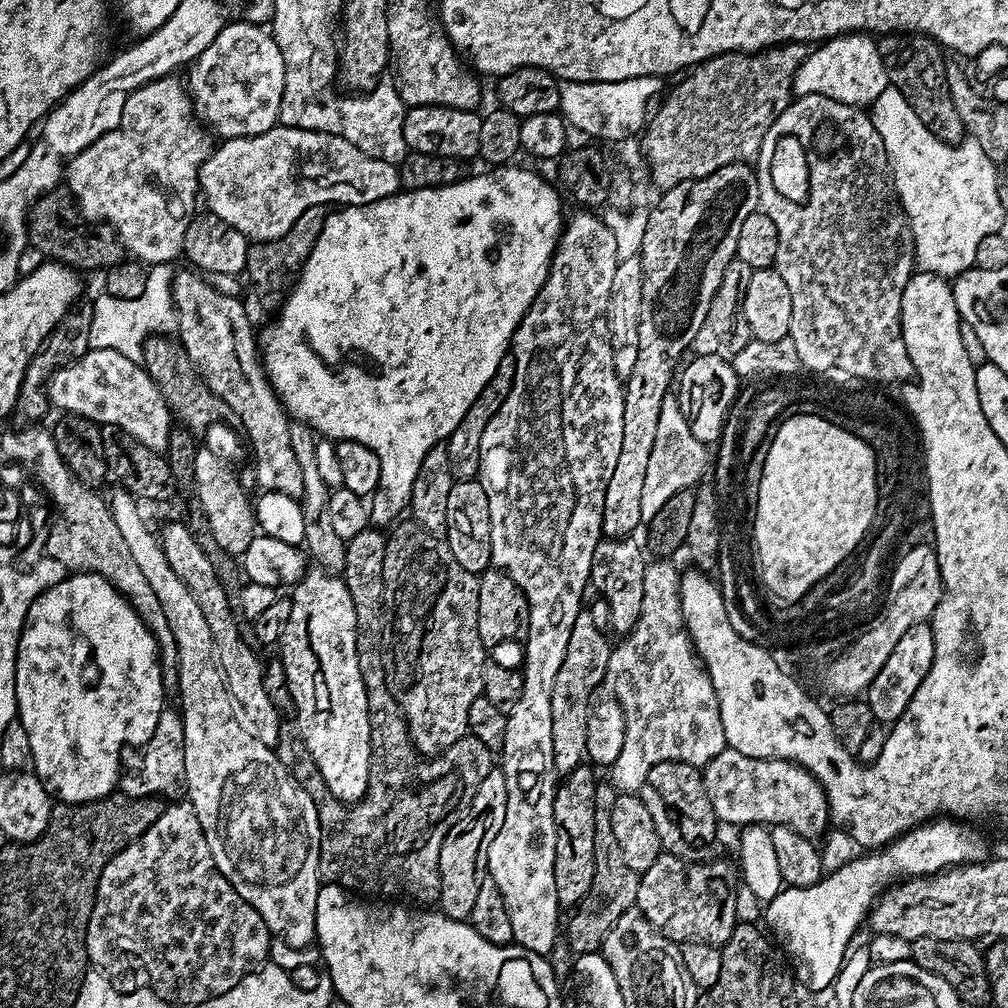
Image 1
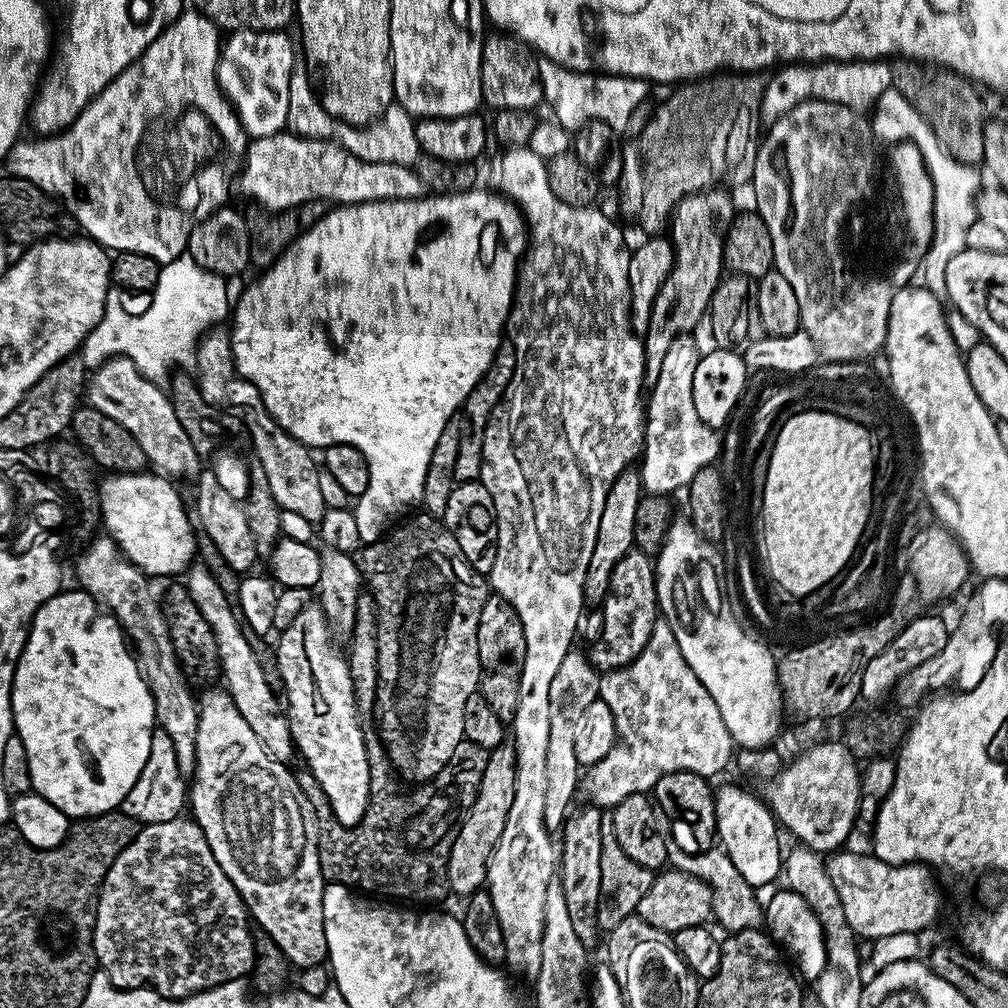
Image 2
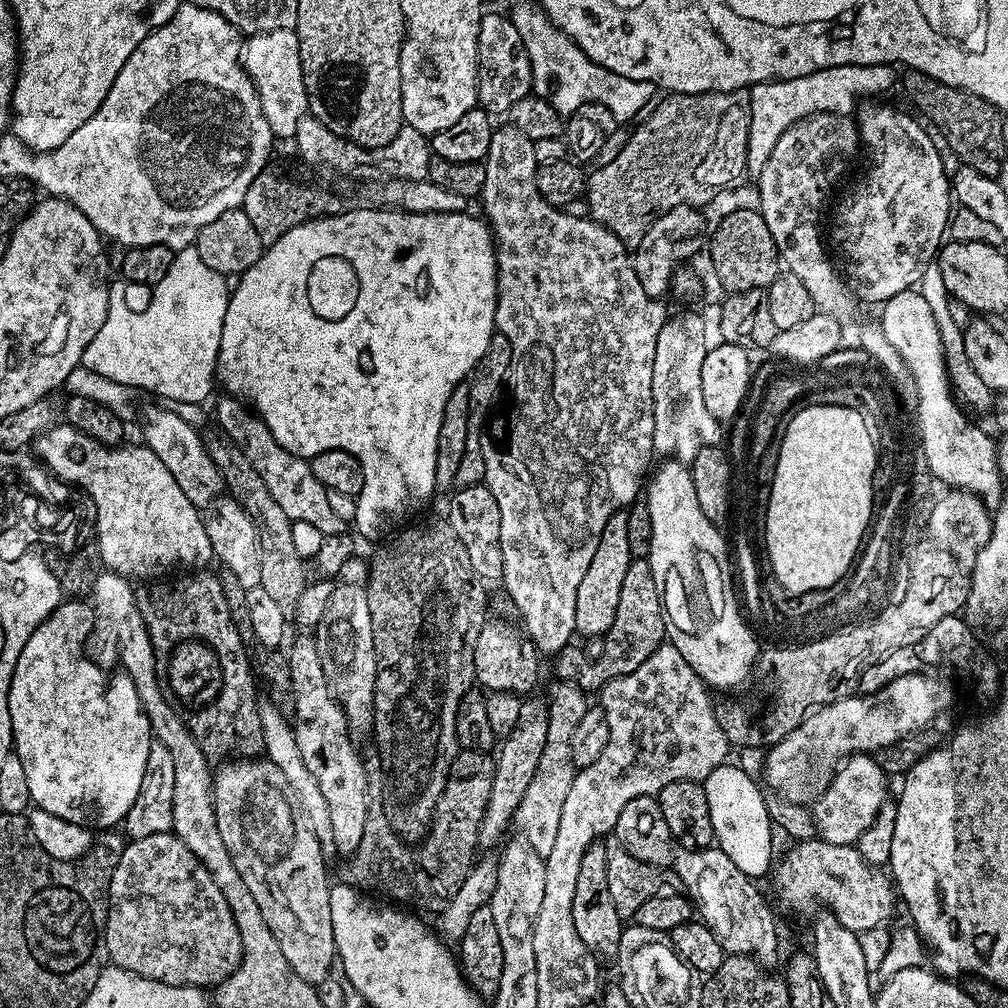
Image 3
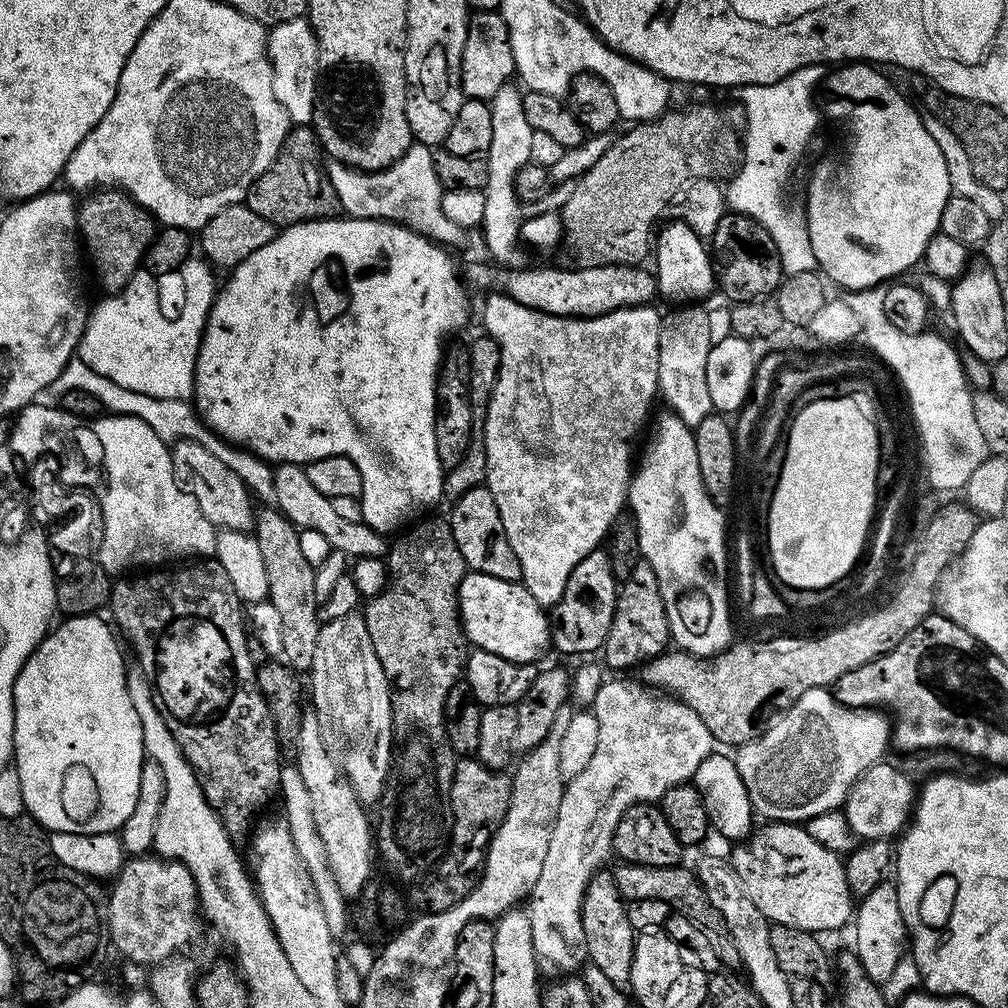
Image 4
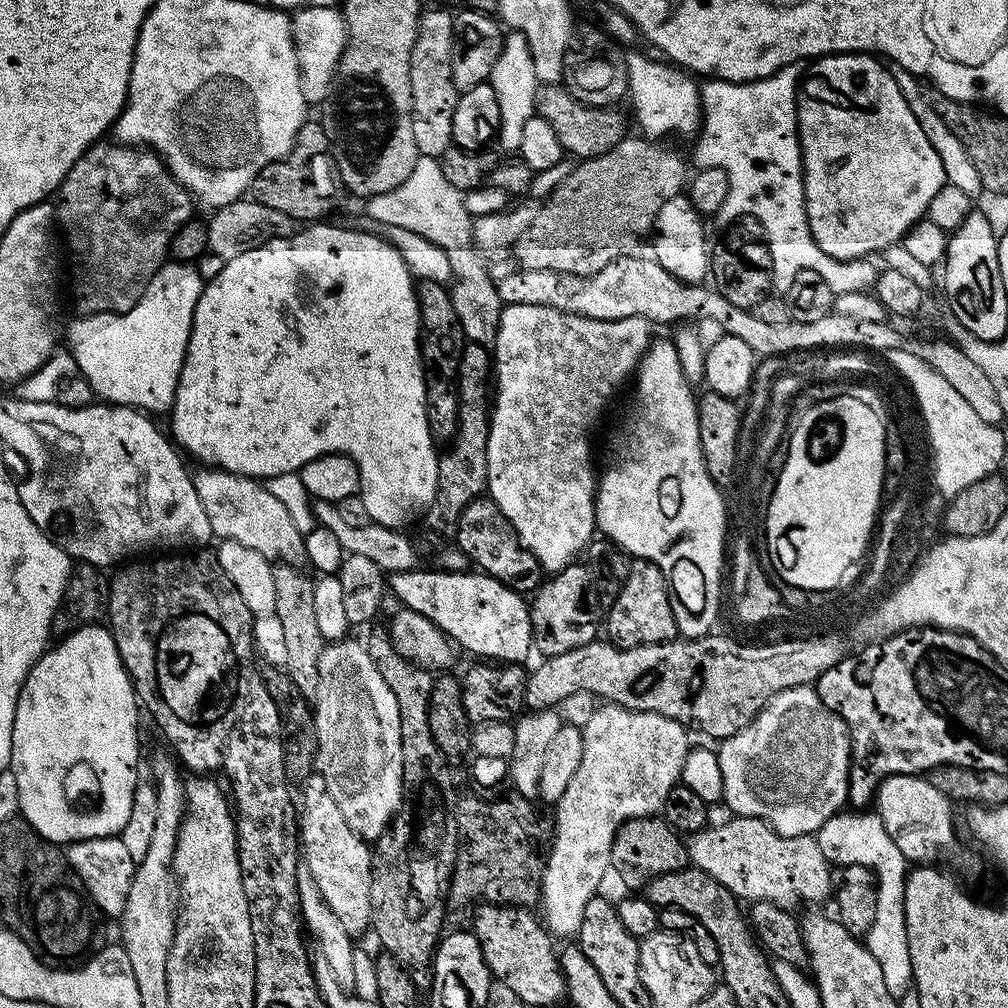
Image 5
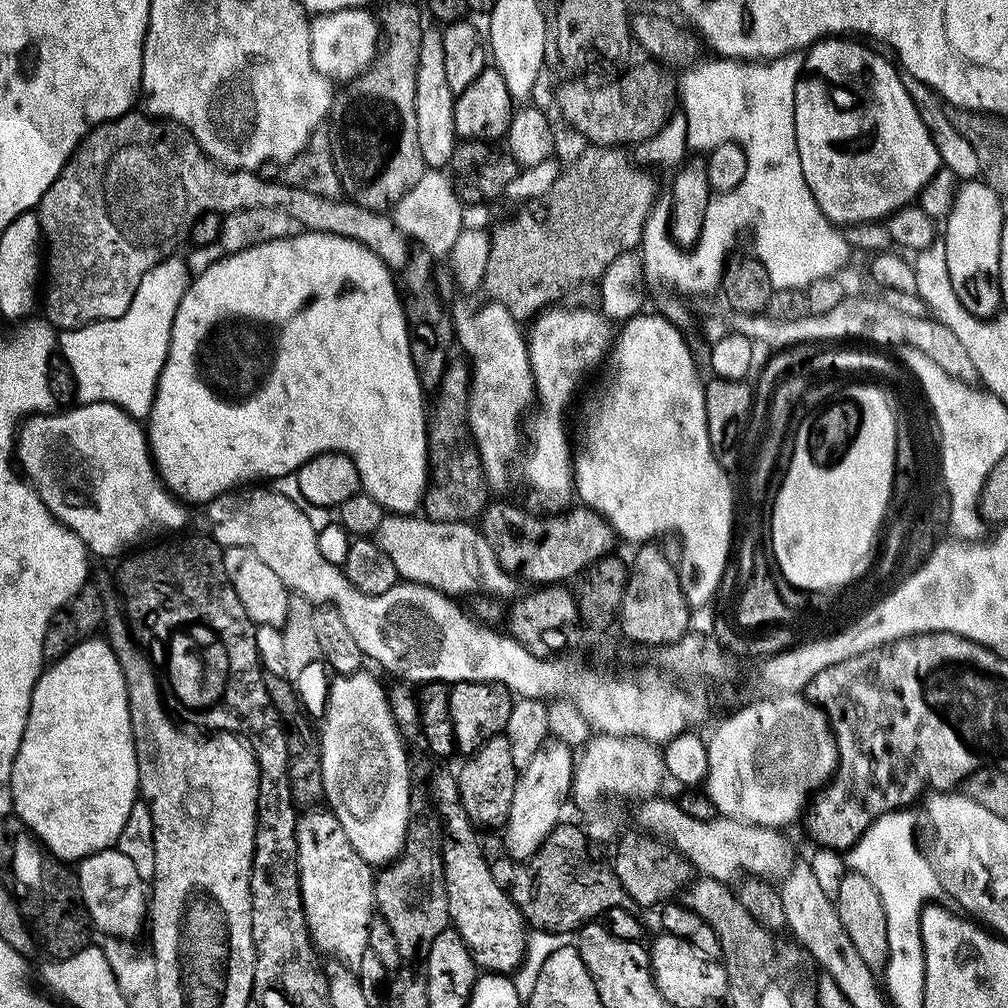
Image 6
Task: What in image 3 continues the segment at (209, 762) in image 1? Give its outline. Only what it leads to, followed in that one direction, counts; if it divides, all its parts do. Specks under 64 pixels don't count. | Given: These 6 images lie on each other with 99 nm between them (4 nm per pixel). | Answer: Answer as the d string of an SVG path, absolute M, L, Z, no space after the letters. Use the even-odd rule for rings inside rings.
M267 758L233 760L236 760L233 764L224 764L220 769L217 767L212 777L212 805L218 832L222 834L222 842L226 842L226 850L230 850L234 870L242 874L246 890L250 890L254 902L258 902L258 907L262 909L266 926L270 926L274 938L278 938L278 946L282 946L282 954L286 962L290 962L290 970L294 970L294 974L306 983L317 986L330 976L332 964L334 968L337 959L334 926L330 926L330 879L324 873L326 857L308 821L298 819L294 797L282 770L278 770L278 766Z

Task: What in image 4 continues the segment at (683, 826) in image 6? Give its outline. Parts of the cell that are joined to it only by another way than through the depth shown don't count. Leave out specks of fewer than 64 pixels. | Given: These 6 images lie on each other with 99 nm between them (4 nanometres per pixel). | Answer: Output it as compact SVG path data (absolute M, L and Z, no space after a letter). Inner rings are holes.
M768 822L765 828L757 827L747 837L746 842L735 845L730 855L730 863L735 868L738 878L746 886L750 894L750 902L762 910L762 914L772 924L781 924L787 928L806 930L813 934L832 932L854 916L854 897L852 887L846 880L844 860L835 852L831 852L822 842L810 838L807 827L796 822Z

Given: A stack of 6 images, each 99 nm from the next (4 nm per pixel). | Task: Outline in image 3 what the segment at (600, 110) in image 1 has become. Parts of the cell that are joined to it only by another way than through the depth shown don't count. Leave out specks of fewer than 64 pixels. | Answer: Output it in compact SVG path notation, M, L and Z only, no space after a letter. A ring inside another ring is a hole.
M539 3L516 4L510 9L510 15L514 26L518 26L518 34L530 58L532 92L543 100L548 100L561 117L567 118L586 102L598 102L606 106L610 114L614 114L617 123L629 123L635 119L634 116L639 117L653 103L653 84L622 78L586 58L580 47L559 26L553 24Z

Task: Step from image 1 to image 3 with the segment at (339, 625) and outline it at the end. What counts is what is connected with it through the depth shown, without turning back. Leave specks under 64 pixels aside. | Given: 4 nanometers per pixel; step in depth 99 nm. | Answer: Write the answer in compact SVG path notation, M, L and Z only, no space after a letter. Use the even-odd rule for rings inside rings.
M315 639L298 641L287 657L296 703L294 727L298 750L302 750L302 759L310 774L314 774L326 798L326 810L330 810L330 827L334 830L337 853L351 854L358 848L358 842L362 842L362 834L366 830L370 776L361 753L352 745L353 737L340 703L328 689Z

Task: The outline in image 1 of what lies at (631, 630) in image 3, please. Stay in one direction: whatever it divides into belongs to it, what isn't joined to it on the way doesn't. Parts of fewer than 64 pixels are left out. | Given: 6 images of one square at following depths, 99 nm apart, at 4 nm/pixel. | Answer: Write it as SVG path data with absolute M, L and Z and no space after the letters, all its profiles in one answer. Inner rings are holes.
M601 538L594 550L592 559L591 587L597 588L599 599L609 604L609 622L611 631L623 638L638 622L638 614L642 612L642 589L646 579L649 561L644 560L645 549L636 538Z

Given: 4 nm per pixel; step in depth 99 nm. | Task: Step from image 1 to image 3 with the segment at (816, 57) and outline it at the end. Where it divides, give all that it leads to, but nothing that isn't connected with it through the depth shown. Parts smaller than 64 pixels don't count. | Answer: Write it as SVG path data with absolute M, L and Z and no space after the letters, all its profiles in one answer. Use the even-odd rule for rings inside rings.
M847 64L846 66L830 66L826 70L818 70L814 74L806 74L802 78L789 80L770 80L766 84L754 84L750 89L752 98L752 117L750 118L750 134L748 135L748 172L759 174L770 152L798 121L805 120L819 112L851 113L852 103L859 96L876 98L879 92L888 92L897 87L898 72L891 64Z

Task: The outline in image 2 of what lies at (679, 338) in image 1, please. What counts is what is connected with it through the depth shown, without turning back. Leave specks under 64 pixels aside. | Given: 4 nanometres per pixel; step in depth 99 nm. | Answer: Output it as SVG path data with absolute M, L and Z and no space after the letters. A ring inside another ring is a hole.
M720 186L704 189L702 192L691 192L684 200L678 201L670 213L670 228L672 224L672 269L670 274L662 282L658 290L658 298L654 298L654 304L648 315L646 331L643 333L644 341L644 375L649 381L654 381L659 376L662 368L662 360L666 356L666 350L670 342L680 333L691 333L693 328L709 311L714 290L720 285L724 267L724 236L728 233L728 227L738 215L738 208L732 205L732 196L723 192ZM629 466L610 486L606 494L606 506L602 506L602 518L598 522L598 538L594 542L594 554L590 554L590 566L586 570L584 599L589 605L596 606L603 601L610 586L610 574L614 566L634 548L634 517L638 514L638 502L642 495L640 473Z

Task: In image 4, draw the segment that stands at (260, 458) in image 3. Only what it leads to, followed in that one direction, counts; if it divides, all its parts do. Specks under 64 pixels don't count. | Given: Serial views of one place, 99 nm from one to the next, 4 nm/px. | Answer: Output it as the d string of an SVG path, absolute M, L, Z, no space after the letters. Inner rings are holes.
M282 464L273 471L274 488L277 491L276 506L283 512L291 524L301 530L318 530L318 534L326 537L333 550L341 552L345 558L376 558L383 557L386 552L385 537L374 531L363 522L349 522L334 511L332 500L321 494L306 478L304 468L298 464Z

